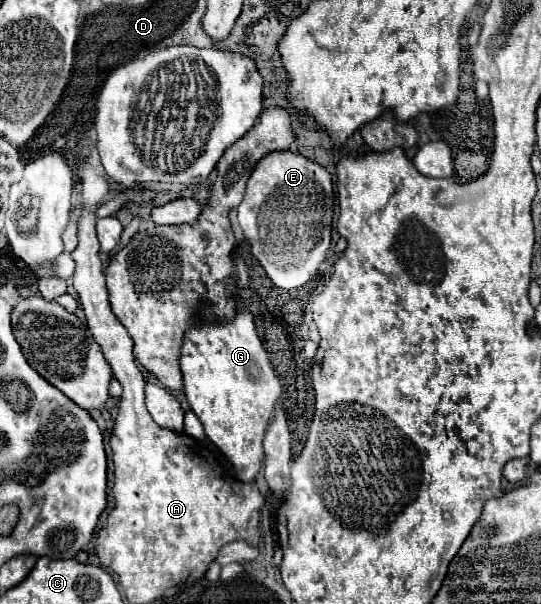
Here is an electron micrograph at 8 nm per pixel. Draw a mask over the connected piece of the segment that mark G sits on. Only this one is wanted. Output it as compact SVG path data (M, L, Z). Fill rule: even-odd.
M237 314L229 324L199 324L187 330L181 348L183 390L191 410L201 420L207 438L223 454L239 482L255 482L263 462L263 436L273 418L273 406L281 394L279 378L269 362L269 356L255 332L251 314Z

